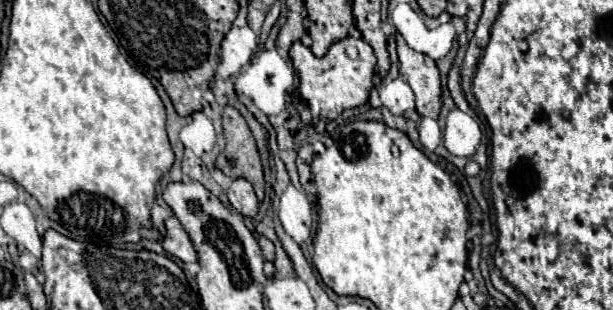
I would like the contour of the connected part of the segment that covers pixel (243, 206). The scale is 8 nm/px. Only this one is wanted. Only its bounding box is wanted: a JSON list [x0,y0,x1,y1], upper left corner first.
[228,180,258,218]

